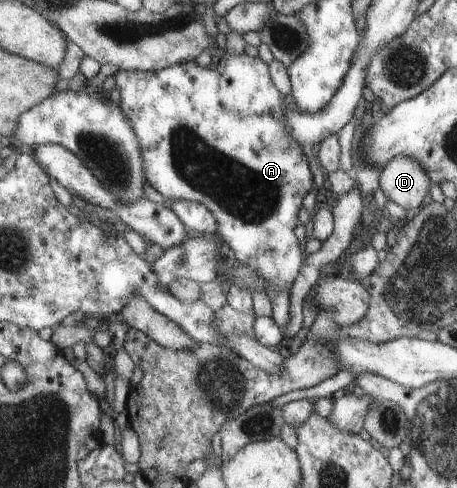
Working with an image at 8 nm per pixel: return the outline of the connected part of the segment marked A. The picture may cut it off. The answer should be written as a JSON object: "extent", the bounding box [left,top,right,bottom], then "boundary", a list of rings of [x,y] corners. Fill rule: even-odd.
{"extent":[115,52,313,333],"boundary":[[[243,52],[240,55],[227,55],[222,57],[215,67],[199,67],[195,61],[184,62],[155,71],[116,71],[115,74],[116,89],[121,96],[120,107],[124,110],[125,115],[132,122],[133,129],[136,130],[137,137],[141,145],[144,157],[145,177],[148,178],[149,184],[166,199],[188,200],[192,199],[197,203],[205,205],[216,219],[216,232],[226,251],[233,255],[237,262],[242,265],[252,266],[257,269],[265,281],[269,281],[267,298],[271,301],[272,319],[275,321],[280,332],[283,333],[283,327],[289,325],[292,315],[289,314],[289,291],[293,284],[293,279],[297,277],[297,271],[303,263],[301,259],[301,249],[299,243],[293,235],[293,227],[297,223],[297,211],[301,207],[301,199],[307,195],[307,191],[313,189],[313,179],[311,171],[307,167],[307,159],[301,151],[302,147],[299,142],[293,141],[289,135],[284,123],[285,107],[283,107],[283,95],[273,87],[267,65],[258,57],[248,57]]]}

